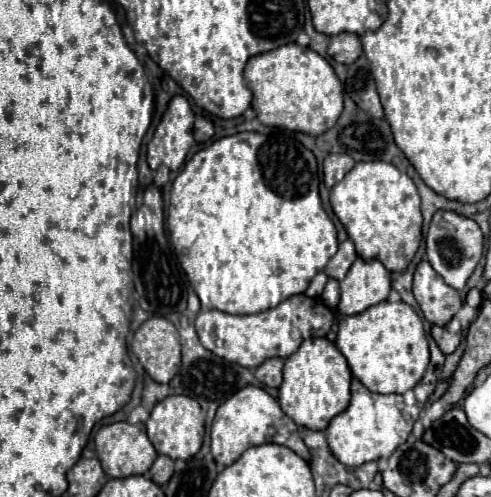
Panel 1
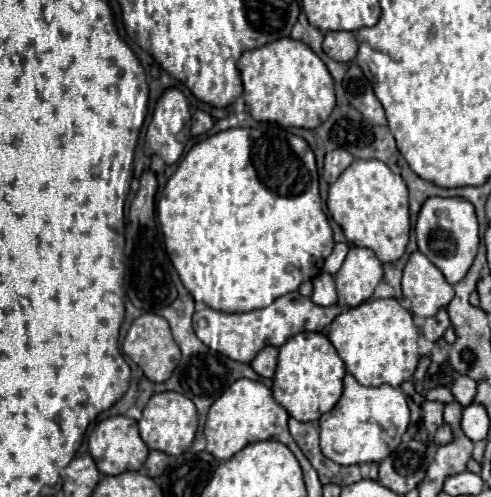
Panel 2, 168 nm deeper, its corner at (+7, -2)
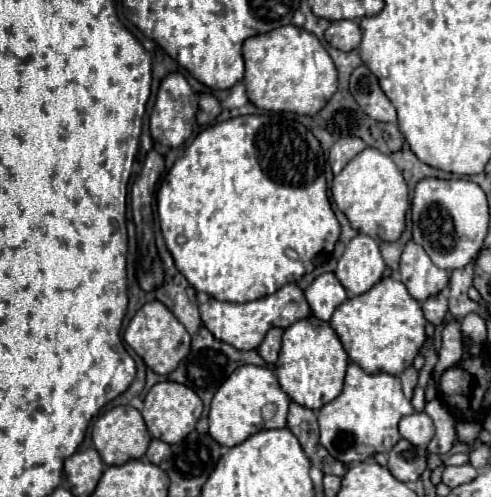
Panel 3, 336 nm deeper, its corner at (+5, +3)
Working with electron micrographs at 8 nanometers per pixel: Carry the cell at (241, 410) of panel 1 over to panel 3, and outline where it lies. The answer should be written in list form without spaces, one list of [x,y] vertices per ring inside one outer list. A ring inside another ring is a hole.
[[[243,365],[233,371],[233,375],[219,387],[211,401],[209,411],[209,435],[223,447],[235,447],[243,443],[253,433],[265,431],[265,429],[283,429],[287,427],[287,409],[289,409],[289,397],[281,391],[279,381],[275,373],[269,367],[255,367],[255,365]],[[275,405],[275,413],[265,419],[263,407]]]

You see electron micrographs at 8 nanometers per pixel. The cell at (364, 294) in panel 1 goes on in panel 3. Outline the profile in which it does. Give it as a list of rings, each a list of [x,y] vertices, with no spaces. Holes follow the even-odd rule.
[[[359,233],[347,243],[335,275],[349,295],[363,295],[383,277],[383,271],[385,263],[379,243],[369,235]]]

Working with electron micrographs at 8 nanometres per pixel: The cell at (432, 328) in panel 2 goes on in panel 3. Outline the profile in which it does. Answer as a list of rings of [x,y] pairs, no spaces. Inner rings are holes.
[[[437,293],[435,297],[429,297],[427,301],[421,303],[423,315],[429,323],[433,325],[443,325],[445,317],[447,317],[447,297],[445,293]]]

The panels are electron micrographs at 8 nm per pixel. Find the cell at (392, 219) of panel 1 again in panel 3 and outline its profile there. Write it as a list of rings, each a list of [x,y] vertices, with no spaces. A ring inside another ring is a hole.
[[[367,147],[333,179],[331,195],[335,205],[347,215],[351,227],[375,241],[393,243],[405,229],[405,213],[409,209],[407,183],[389,155]]]

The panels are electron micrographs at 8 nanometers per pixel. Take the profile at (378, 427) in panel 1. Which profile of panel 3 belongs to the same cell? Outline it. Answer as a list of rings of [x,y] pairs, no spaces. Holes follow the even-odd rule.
[[[349,363],[347,367],[347,375],[345,375],[345,387],[341,391],[341,395],[337,399],[333,399],[331,403],[323,405],[319,409],[319,427],[321,427],[321,445],[339,461],[343,463],[359,463],[365,461],[367,457],[373,457],[377,453],[389,453],[395,443],[401,439],[399,435],[399,421],[405,415],[411,415],[415,409],[411,405],[409,399],[405,399],[403,391],[401,391],[401,381],[393,375],[387,373],[377,373],[377,375],[367,375],[359,365]]]

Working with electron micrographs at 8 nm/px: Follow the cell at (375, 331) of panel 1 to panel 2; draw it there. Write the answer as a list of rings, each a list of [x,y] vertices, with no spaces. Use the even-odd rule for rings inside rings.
[[[395,298],[367,300],[355,308],[341,312],[331,322],[327,336],[345,362],[347,372],[365,386],[391,384],[399,388],[405,380],[411,380],[419,362],[417,326],[411,312],[403,308]]]

